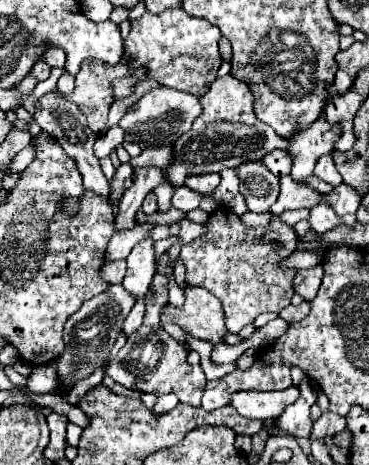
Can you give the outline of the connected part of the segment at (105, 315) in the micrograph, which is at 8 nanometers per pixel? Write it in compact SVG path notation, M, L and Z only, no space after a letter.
M112 285L106 293L92 297L74 315L68 317L64 325L66 351L56 361L58 373L66 383L76 383L78 379L88 377L96 367L100 367L108 359L108 353L112 351L114 341L122 331L122 323L130 313L132 305L134 305L134 297L122 285Z

